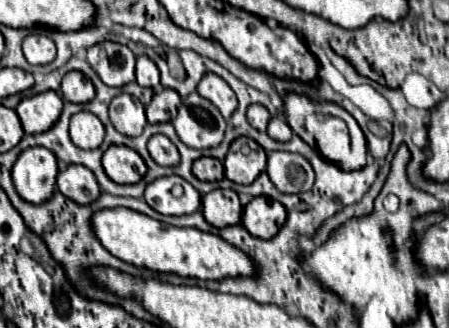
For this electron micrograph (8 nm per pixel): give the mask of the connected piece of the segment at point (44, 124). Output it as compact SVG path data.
M49 90L31 98L25 98L17 106L17 116L25 134L37 134L49 130L61 116L63 100L57 92Z

